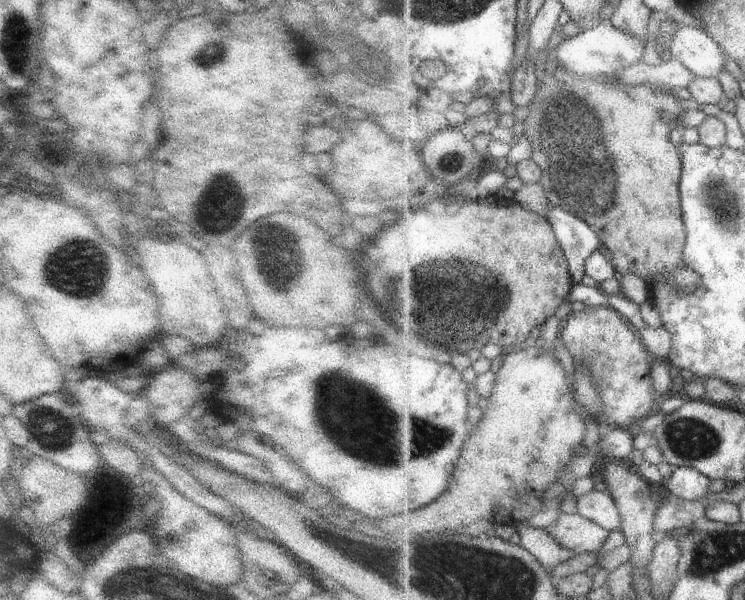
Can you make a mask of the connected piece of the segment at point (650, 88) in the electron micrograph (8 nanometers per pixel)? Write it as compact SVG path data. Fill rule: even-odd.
M561 65L554 72L554 76L544 78L544 84L540 84L537 94L534 97L534 104L531 104L532 112L525 120L526 138L532 144L532 159L534 159L545 172L543 184L550 195L554 205L565 208L580 218L587 220L594 230L601 236L603 248L618 270L619 275L636 275L643 278L650 285L657 282L657 277L663 277L673 281L675 286L682 292L695 292L698 286L703 283L703 276L700 276L696 269L685 263L684 251L687 247L687 224L684 220L683 200L681 199L680 183L683 173L683 156L678 146L677 135L681 132L683 121L681 118L686 112L682 107L681 99L660 92L654 85L628 85L621 87L616 85L609 75L582 76L568 72Z

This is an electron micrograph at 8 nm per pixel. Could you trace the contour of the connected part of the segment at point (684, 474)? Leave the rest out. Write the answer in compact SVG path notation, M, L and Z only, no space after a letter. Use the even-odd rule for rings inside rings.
M694 467L675 468L671 477L665 482L672 495L678 496L680 501L696 501L711 493L712 479Z

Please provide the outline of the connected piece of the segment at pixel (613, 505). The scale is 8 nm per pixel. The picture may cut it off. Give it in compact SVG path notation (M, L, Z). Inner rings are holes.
M593 489L589 493L582 495L577 500L577 512L590 520L600 523L608 530L623 530L623 518L618 503L614 498L611 490L600 492L600 490Z

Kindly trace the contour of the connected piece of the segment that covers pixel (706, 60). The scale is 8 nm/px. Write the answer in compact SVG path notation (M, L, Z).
M679 26L671 44L672 56L679 58L696 77L719 78L726 71L727 53L704 29Z

